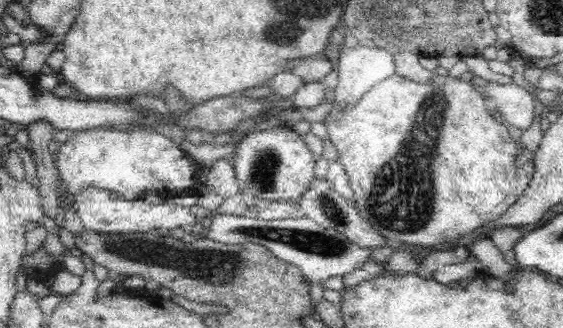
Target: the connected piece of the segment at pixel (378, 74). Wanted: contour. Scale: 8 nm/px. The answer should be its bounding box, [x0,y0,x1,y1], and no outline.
[334,43,397,106]

